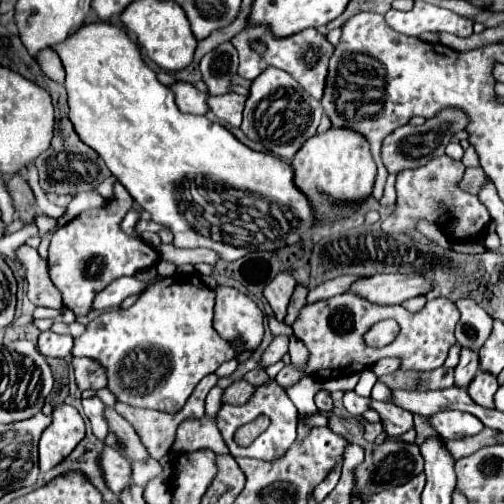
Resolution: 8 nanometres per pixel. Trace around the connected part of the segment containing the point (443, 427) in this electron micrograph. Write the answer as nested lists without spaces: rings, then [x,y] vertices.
[[[440,411],[428,417],[428,425],[440,435],[442,439],[458,439],[466,435],[476,435],[484,429],[480,419],[462,413],[462,411]]]

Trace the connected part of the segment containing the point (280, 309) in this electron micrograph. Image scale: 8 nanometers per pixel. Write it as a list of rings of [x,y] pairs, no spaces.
[[[284,271],[284,273],[278,273],[264,289],[264,297],[270,303],[278,321],[284,321],[284,317],[286,317],[286,307],[288,307],[294,287],[296,287],[294,277]]]

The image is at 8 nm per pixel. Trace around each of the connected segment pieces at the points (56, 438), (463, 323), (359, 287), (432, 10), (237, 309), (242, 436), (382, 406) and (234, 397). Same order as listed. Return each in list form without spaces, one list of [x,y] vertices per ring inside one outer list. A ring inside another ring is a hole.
[[[56,405],[52,423],[40,437],[40,471],[54,469],[84,439],[84,421],[72,405]]]
[[[460,299],[456,303],[460,311],[460,321],[456,325],[456,343],[462,347],[468,347],[472,351],[480,351],[488,335],[492,333],[492,323],[494,319],[472,299]]]
[[[374,275],[356,281],[350,291],[362,295],[372,303],[394,305],[430,293],[432,281],[424,279],[424,275]]]
[[[416,1],[412,11],[402,13],[396,9],[390,9],[386,13],[386,23],[404,35],[420,35],[424,31],[446,31],[454,33],[458,37],[472,35],[472,21],[466,17],[460,17],[448,9],[434,7],[426,1]]]
[[[232,287],[216,289],[214,329],[222,339],[240,341],[242,351],[256,351],[264,337],[264,313],[258,305]]]
[[[260,415],[255,420],[261,420],[261,426],[258,428],[258,424],[252,421],[249,424],[241,426],[234,435],[234,440],[241,446],[248,446],[252,443],[256,437],[263,433],[270,425],[270,420],[265,415]]]
[[[372,399],[368,407],[379,413],[383,429],[390,438],[398,438],[414,427],[413,415],[395,405]]]
[[[244,379],[240,381],[232,383],[223,391],[222,404],[244,405],[244,403],[250,399],[255,388]],[[240,381],[242,381],[242,383],[238,384]]]

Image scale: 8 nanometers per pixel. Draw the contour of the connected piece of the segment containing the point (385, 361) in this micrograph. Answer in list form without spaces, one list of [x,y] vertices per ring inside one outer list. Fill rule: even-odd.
[[[383,358],[376,362],[372,370],[374,373],[380,377],[385,374],[389,374],[389,372],[392,372],[393,370],[397,370],[400,367],[400,360],[398,358]]]

